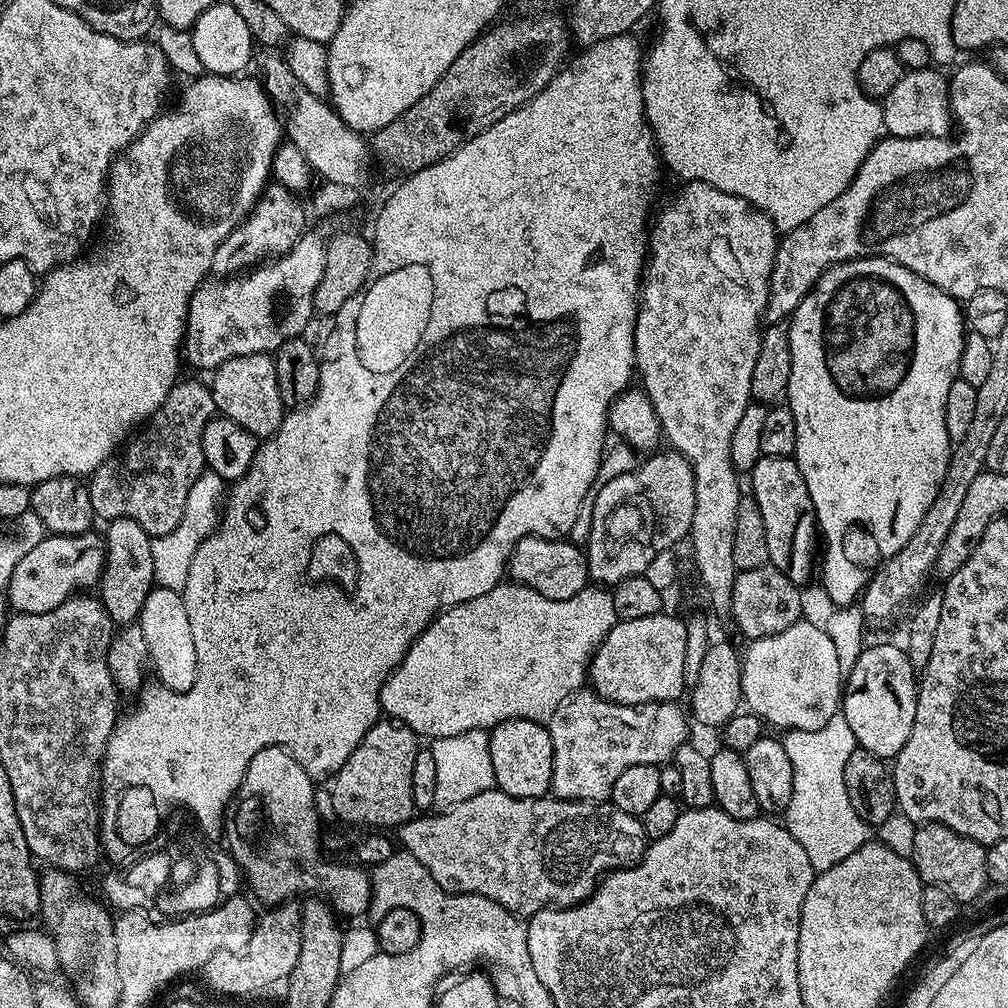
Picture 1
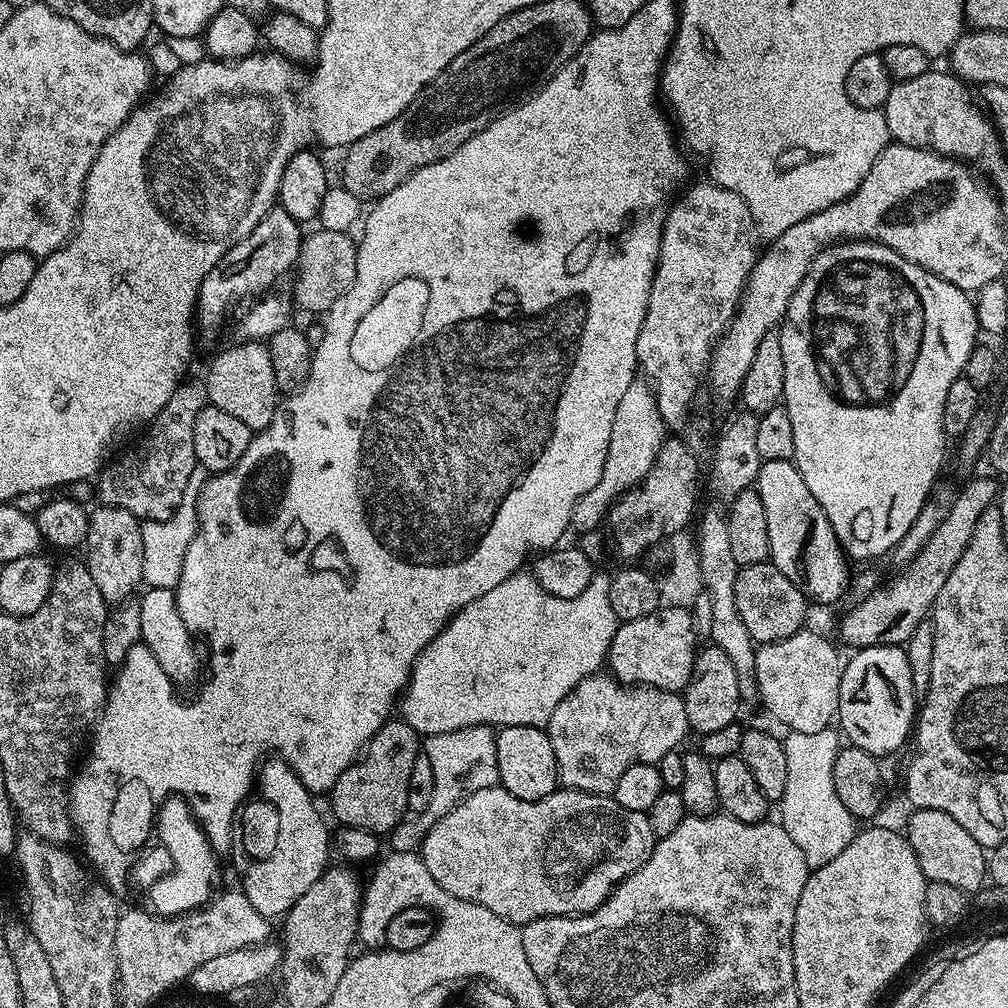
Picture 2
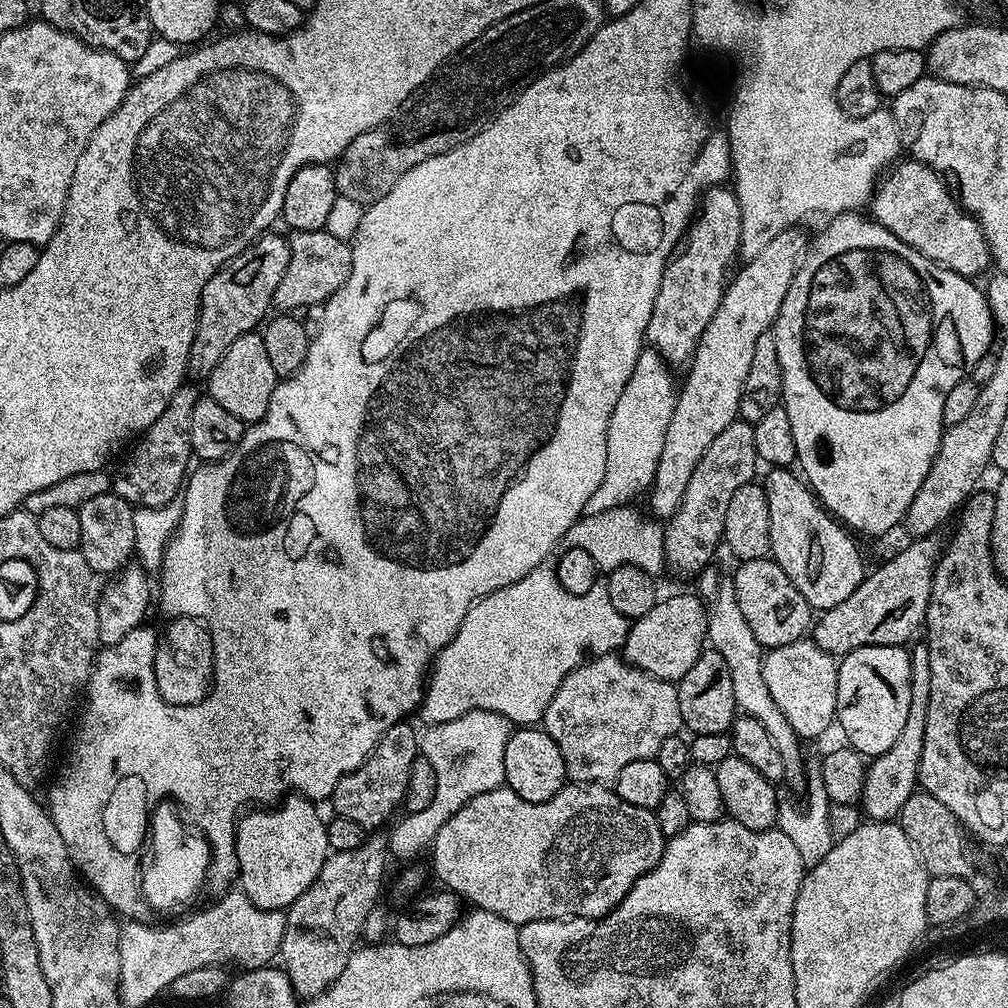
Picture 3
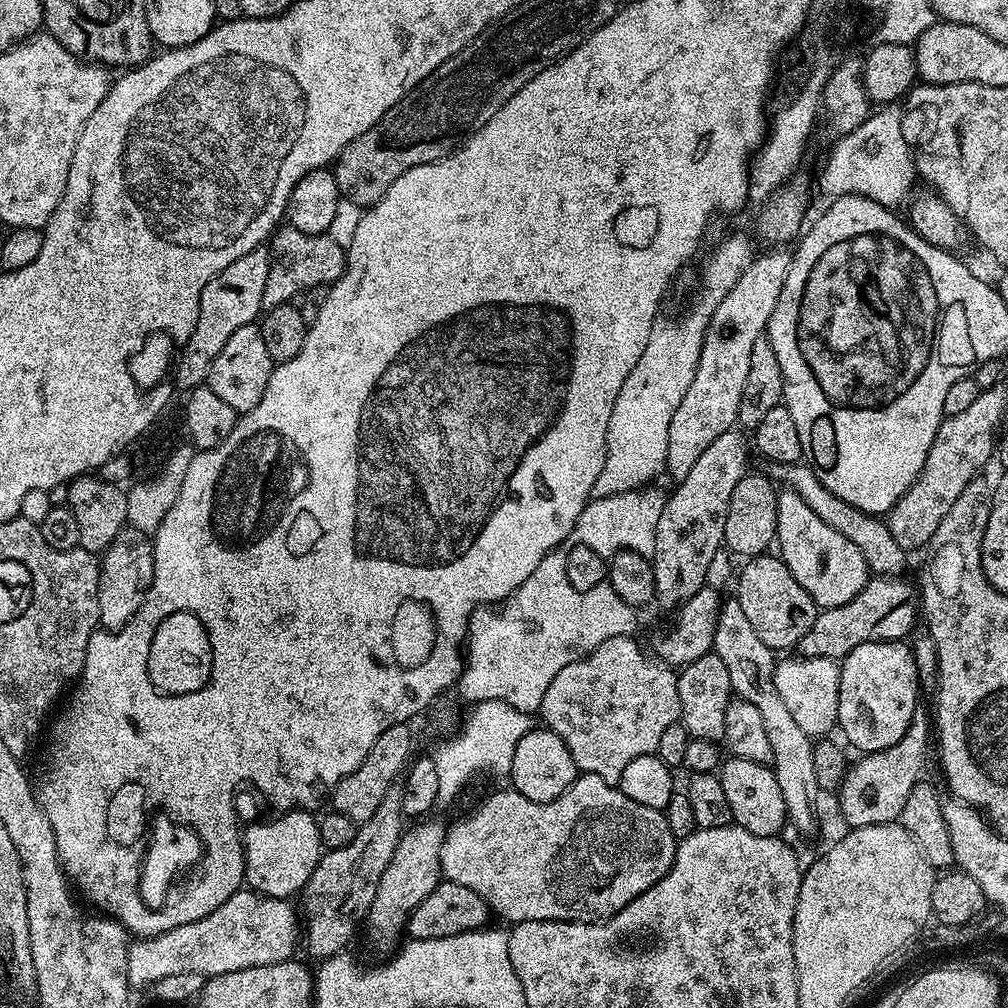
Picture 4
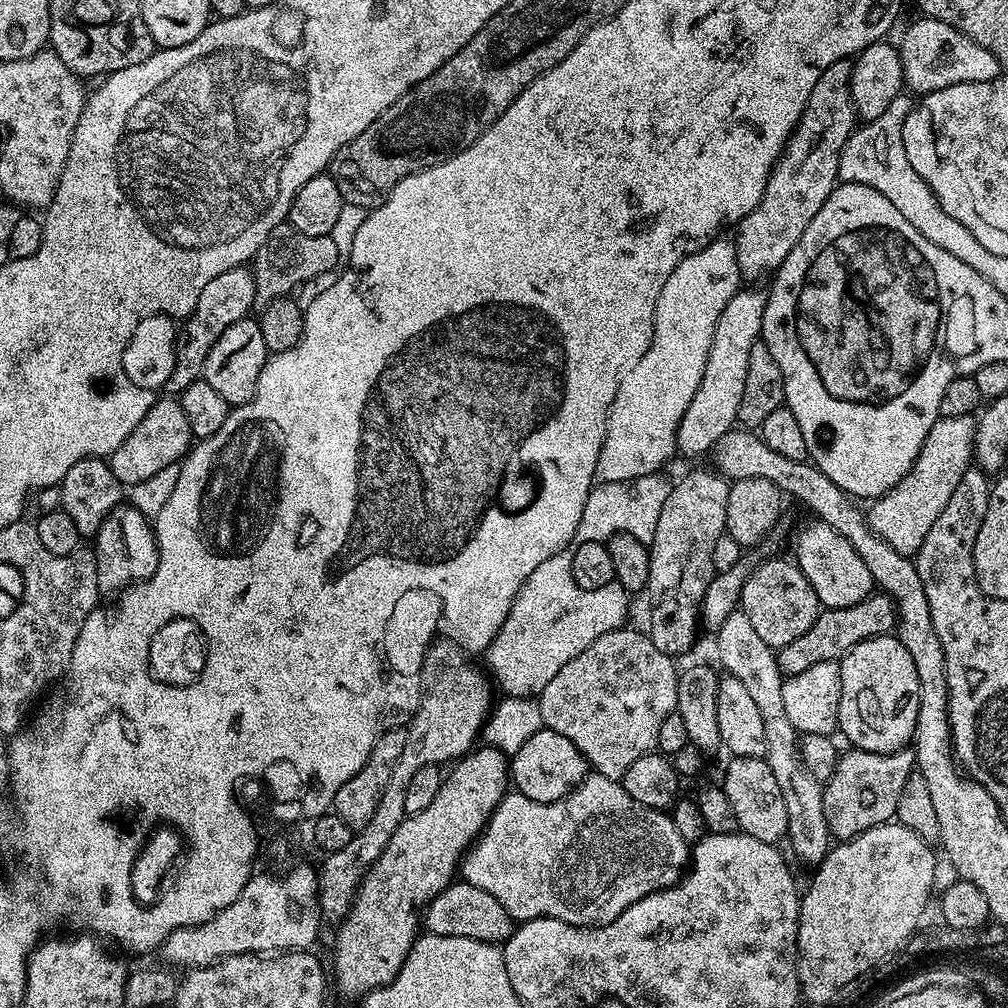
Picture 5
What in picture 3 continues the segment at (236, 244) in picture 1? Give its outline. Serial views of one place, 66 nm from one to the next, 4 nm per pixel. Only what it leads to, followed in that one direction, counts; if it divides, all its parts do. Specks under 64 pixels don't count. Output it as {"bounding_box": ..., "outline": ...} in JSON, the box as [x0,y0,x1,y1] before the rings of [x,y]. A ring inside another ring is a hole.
{"bounding_box":[189,230,289,378],"outline":[[[269,230],[218,269],[210,282],[206,282],[200,299],[200,317],[196,323],[194,346],[190,346],[189,377],[207,378],[214,366],[222,362],[222,354],[230,350],[234,338],[242,338],[242,334],[261,327],[272,308],[274,290],[278,288],[278,282],[282,280],[289,262],[288,240],[280,237],[276,230]]]}

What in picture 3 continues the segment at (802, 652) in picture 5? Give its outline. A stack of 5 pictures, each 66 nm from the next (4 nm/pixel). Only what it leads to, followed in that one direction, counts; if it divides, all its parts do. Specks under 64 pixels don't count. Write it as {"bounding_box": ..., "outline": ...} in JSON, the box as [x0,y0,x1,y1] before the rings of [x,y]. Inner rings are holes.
{"bounding_box":[810,534,942,658],"outline":[[[936,534],[917,536],[911,542],[908,542],[912,544],[906,545],[897,556],[890,557],[885,564],[878,565],[873,572],[871,569],[865,575],[864,581],[858,586],[858,590],[854,590],[854,594],[850,594],[850,598],[838,602],[838,606],[823,609],[815,617],[810,629],[812,643],[818,645],[823,652],[828,652],[834,658],[846,657],[862,646],[907,645],[913,639],[911,636],[924,628],[926,610],[930,606],[930,590],[934,582],[934,570],[940,560],[942,551],[942,540],[940,544],[940,538]]]}

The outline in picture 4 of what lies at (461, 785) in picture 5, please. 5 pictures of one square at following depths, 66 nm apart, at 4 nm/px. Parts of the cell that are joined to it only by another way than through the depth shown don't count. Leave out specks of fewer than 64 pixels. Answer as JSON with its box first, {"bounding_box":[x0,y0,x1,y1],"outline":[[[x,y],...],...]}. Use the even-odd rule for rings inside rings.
{"bounding_box":[366,822,446,949],"outline":[[[428,822],[413,823],[416,825],[413,828],[411,825],[405,831],[400,838],[398,850],[394,850],[394,858],[390,858],[390,866],[382,870],[374,902],[366,917],[368,936],[380,948],[391,949],[401,939],[400,932],[402,936],[410,914],[416,909],[418,902],[422,902],[422,898],[426,898],[426,894],[430,894],[430,890],[434,890],[442,879],[440,855],[446,828],[445,825],[424,823]]]}

